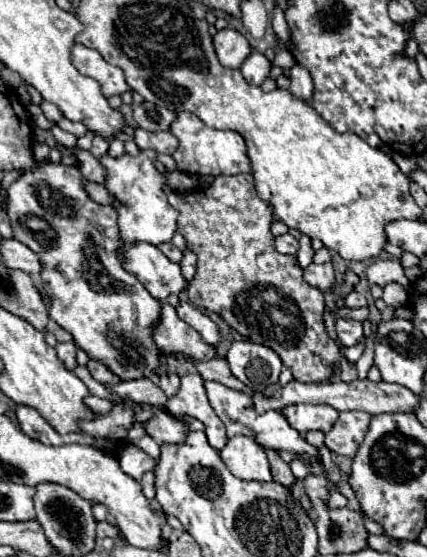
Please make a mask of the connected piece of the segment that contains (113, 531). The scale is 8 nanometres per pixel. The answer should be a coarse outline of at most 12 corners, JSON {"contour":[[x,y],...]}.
{"contour":[[111,522],[97,524],[97,536],[119,538],[121,530]]}

